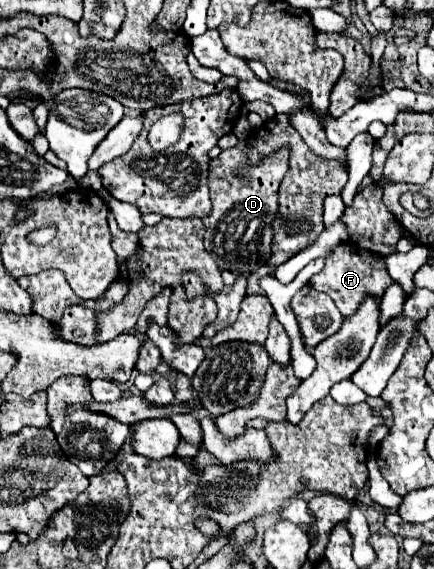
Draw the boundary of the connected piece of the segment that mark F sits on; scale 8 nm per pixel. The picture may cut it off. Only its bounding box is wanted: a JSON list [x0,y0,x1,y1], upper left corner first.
[309,246,393,318]

